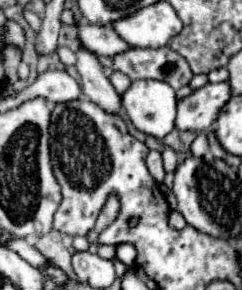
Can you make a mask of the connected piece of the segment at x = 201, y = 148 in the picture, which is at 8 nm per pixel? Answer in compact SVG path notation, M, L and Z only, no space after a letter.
M199 133L199 135L197 135L197 139L195 139L193 145L191 145L191 153L193 153L195 157L203 157L203 155L207 153L207 133Z

